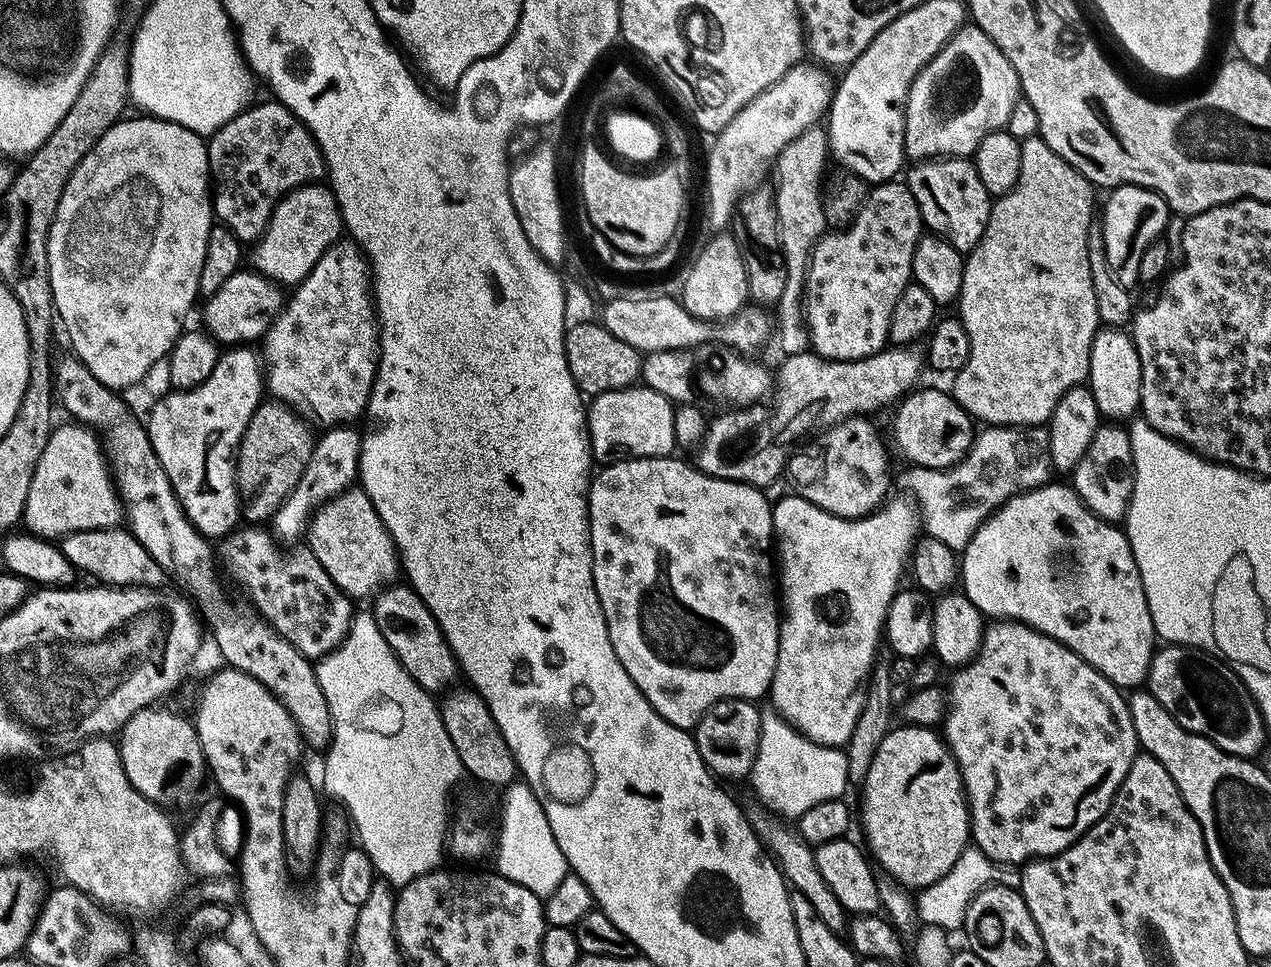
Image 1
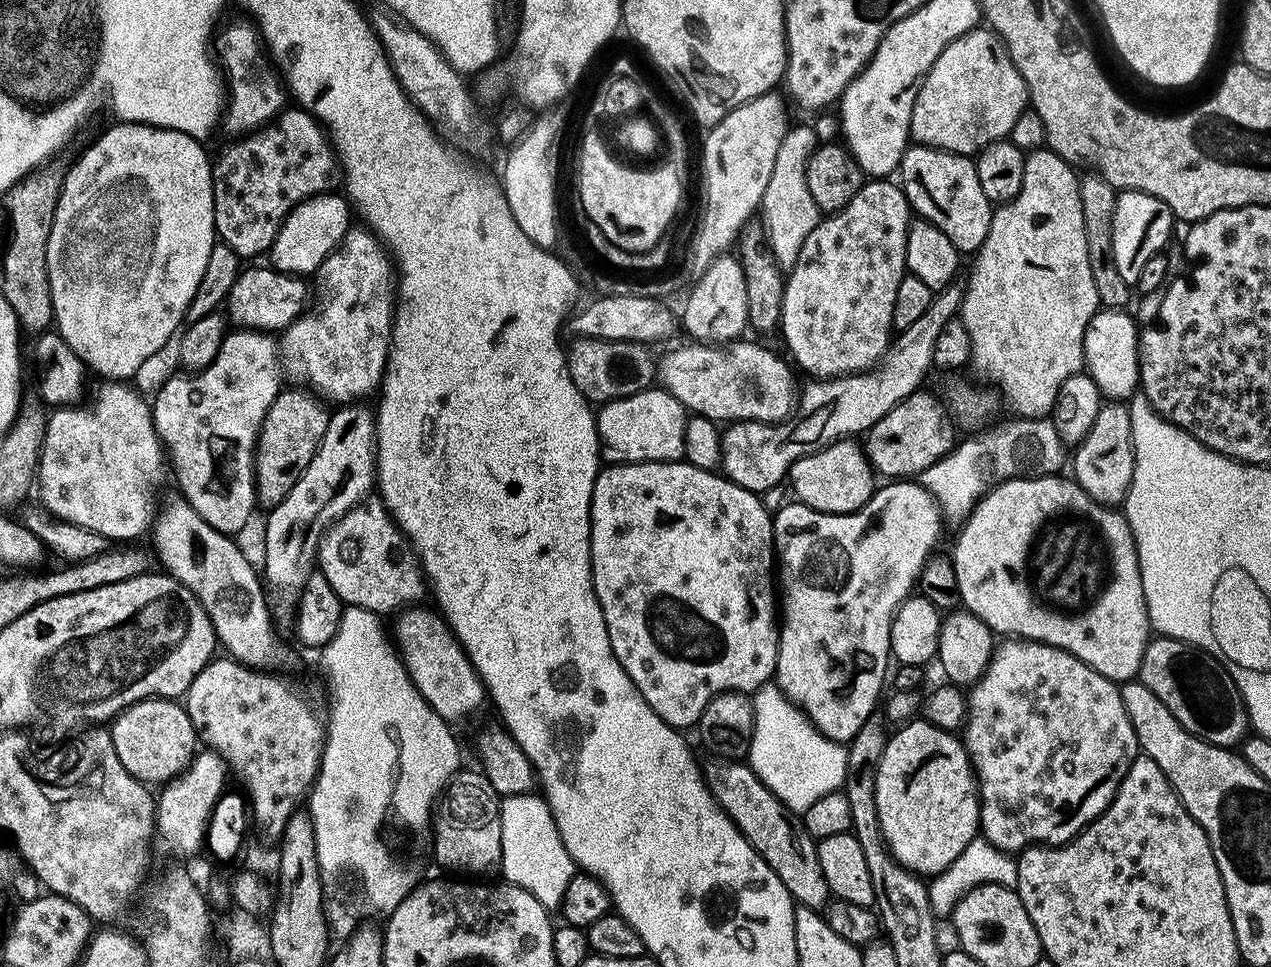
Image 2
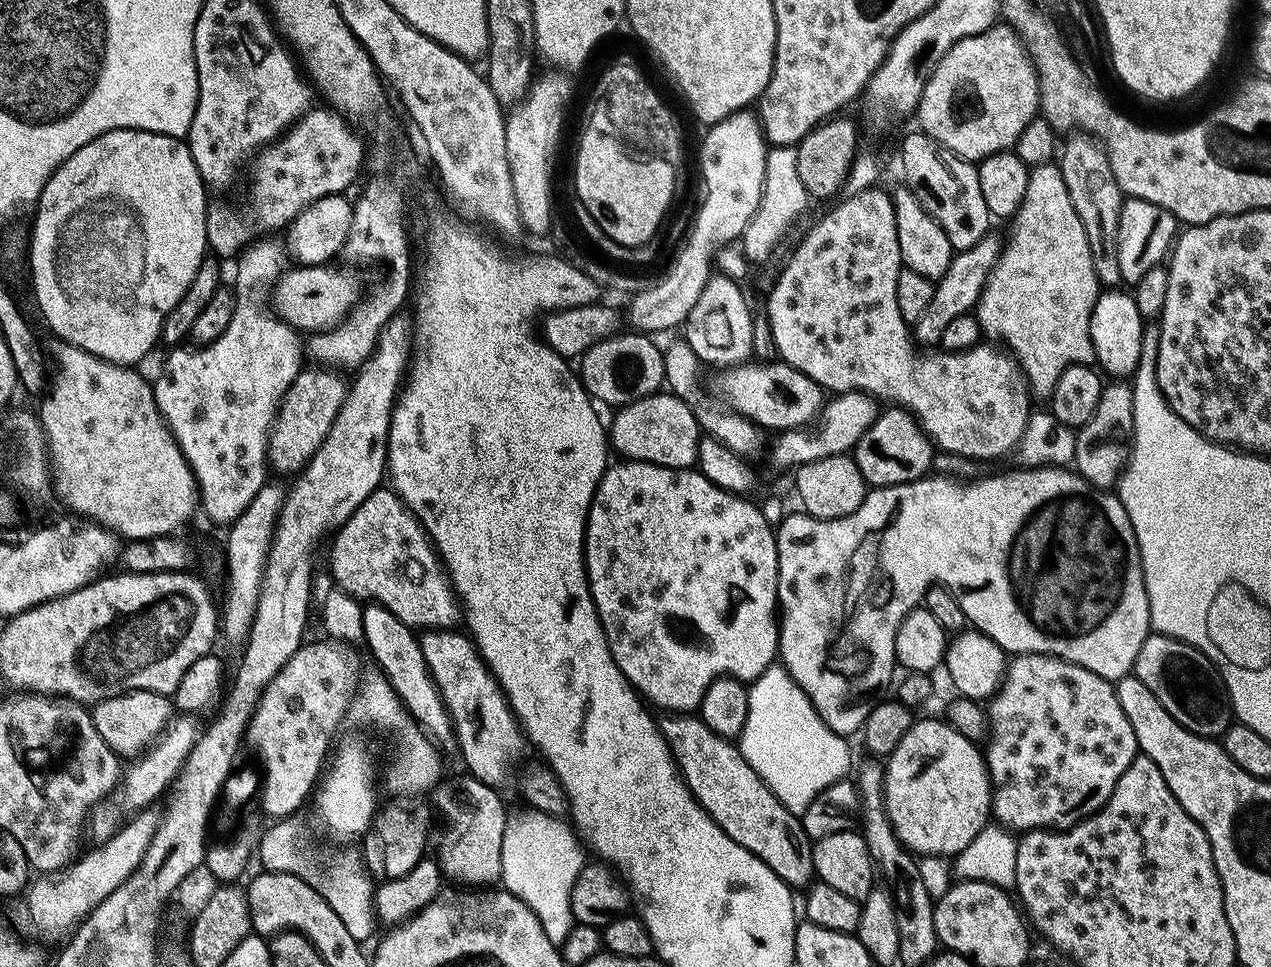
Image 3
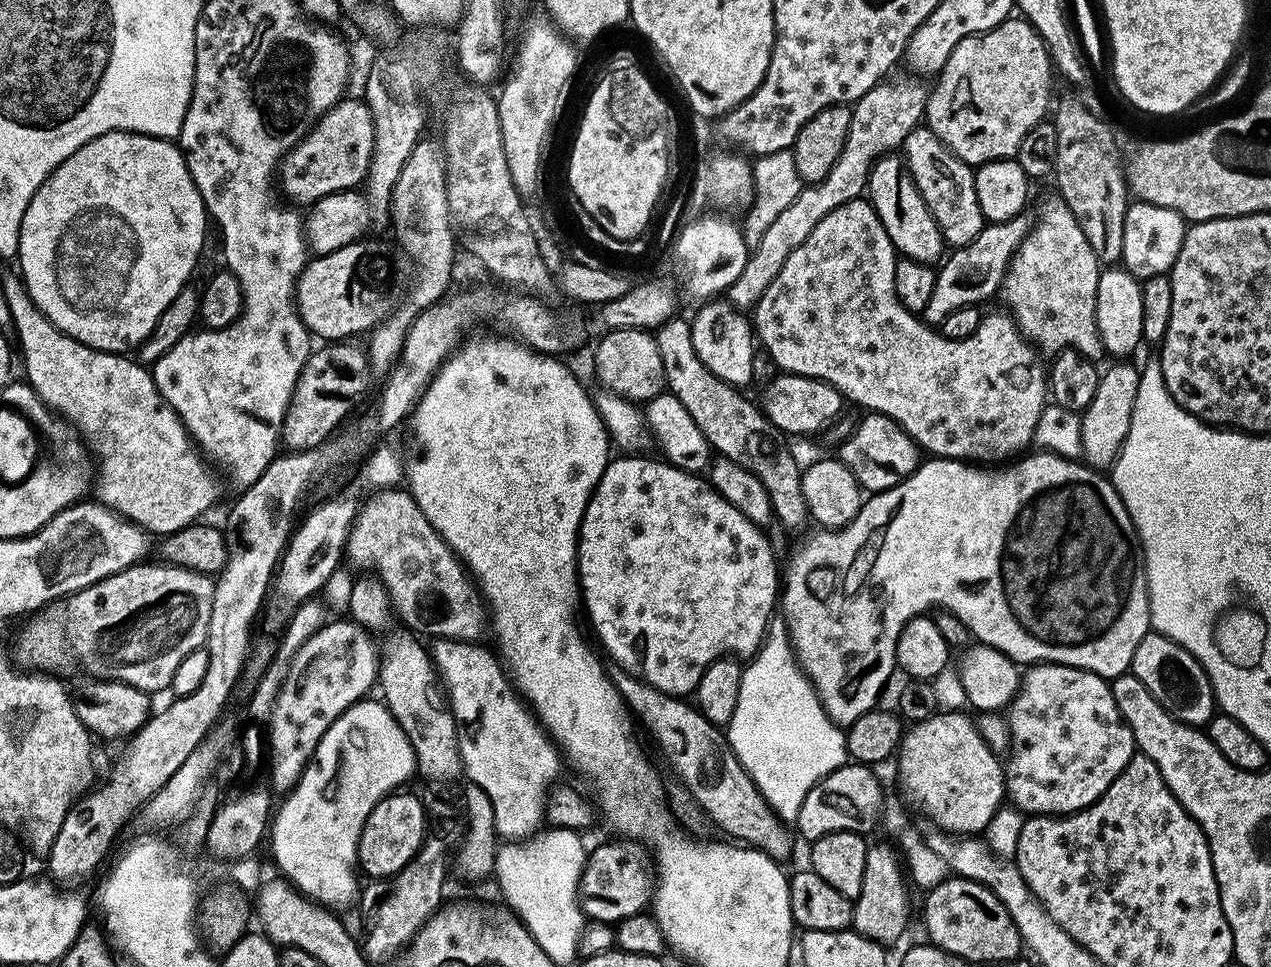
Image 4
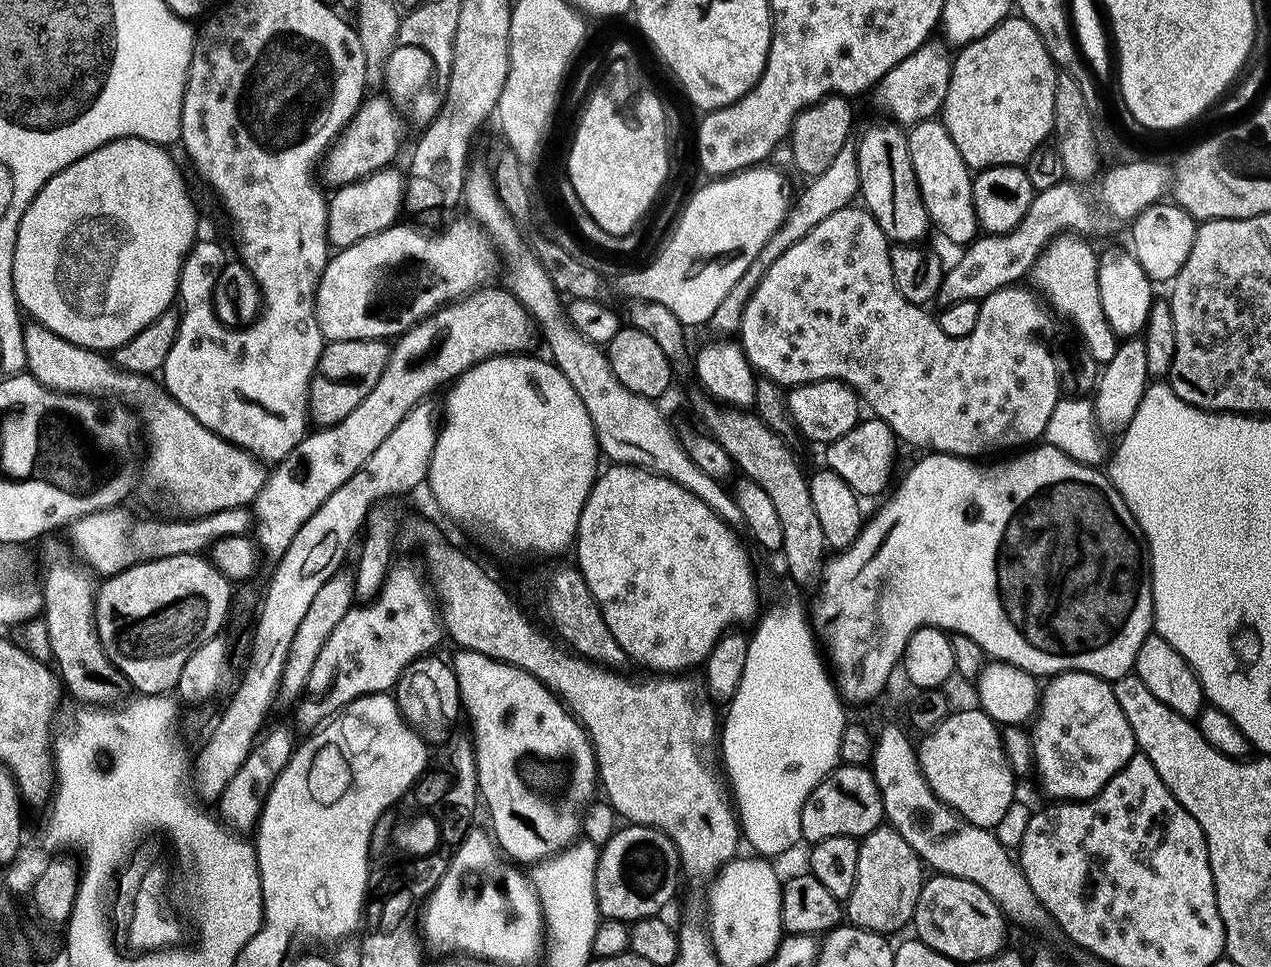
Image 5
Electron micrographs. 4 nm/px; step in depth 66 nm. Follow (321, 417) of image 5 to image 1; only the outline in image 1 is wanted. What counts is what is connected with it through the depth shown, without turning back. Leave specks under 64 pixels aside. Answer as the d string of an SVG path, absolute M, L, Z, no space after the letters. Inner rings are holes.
M265 399L254 410L240 443L240 451L236 453L236 485L240 491L240 510L249 525L260 526L271 521L276 511L286 502L286 498L296 489L316 445L317 437L312 436L312 432L313 425L278 400Z

